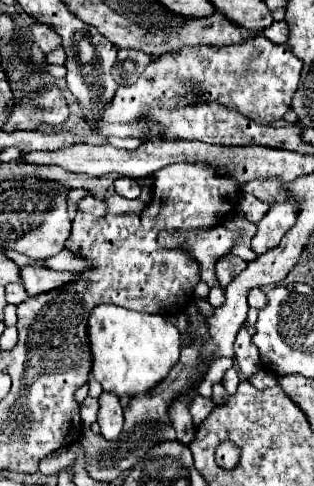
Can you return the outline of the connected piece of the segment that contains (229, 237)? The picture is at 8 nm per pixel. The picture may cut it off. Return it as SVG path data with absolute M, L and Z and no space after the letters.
M215 227L215 229L205 229L205 231L187 231L183 235L179 233L159 233L157 241L163 249L183 249L195 257L199 265L199 279L205 281L209 287L217 285L215 279L215 263L219 257L231 251L231 245L235 243L237 233L229 231L225 227Z

